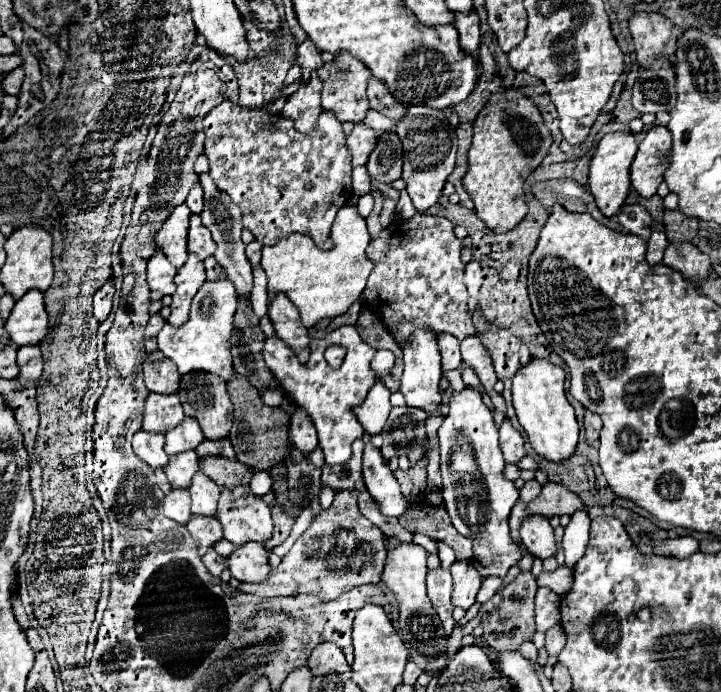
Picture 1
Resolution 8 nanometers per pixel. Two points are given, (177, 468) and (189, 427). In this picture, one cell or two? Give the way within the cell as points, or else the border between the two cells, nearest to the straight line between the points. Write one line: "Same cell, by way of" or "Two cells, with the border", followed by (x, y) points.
Two cells, with the border (169, 456), (180, 455), (181, 452), (186, 451), (196, 451)

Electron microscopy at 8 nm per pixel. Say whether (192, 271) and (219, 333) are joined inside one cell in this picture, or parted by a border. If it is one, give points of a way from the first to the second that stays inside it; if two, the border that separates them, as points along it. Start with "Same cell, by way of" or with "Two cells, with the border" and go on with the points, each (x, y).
Two cells, with the border (167, 321), (173, 326), (181, 326), (181, 324), (184, 324), (189, 319), (190, 305), (193, 298), (206, 281)

